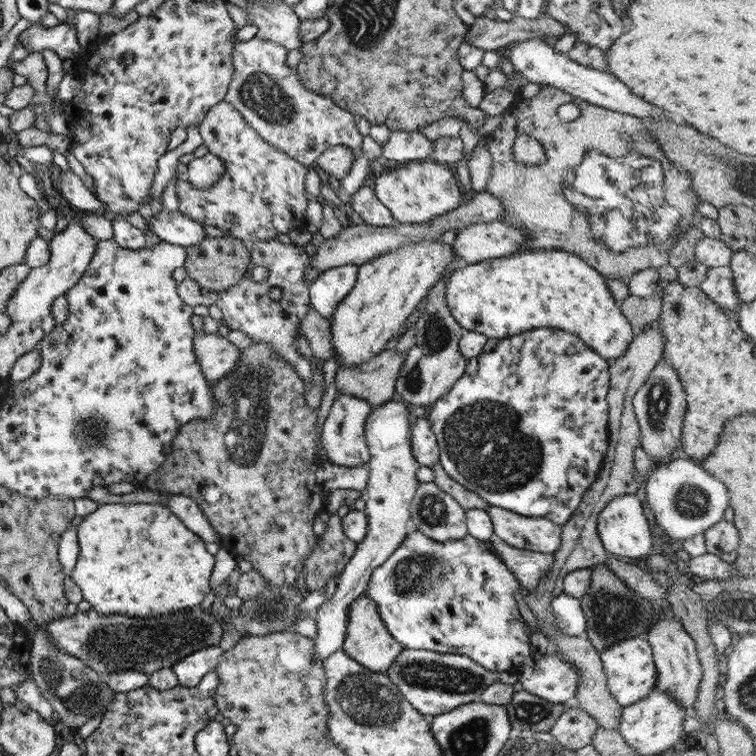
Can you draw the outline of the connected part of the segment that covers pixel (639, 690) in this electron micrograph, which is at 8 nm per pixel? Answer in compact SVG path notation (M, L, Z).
M643 637L625 638L621 642L609 644L605 651L599 653L604 674L606 675L606 688L611 697L619 706L629 706L643 698L646 698L653 690L657 681L657 672L652 660L649 643Z

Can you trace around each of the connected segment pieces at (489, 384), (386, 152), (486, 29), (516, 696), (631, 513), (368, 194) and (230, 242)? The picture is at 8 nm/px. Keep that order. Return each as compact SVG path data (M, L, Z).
M533 328L513 336L500 339L489 352L480 352L477 356L467 360L463 375L449 387L449 391L441 395L428 409L425 416L429 421L431 432L438 444L438 463L441 468L455 482L465 489L474 492L491 507L504 508L515 512L519 516L531 518L545 518L557 526L564 525L575 512L581 496L597 478L602 467L605 452L608 447L608 404L607 391L609 390L608 360L593 352L577 336L568 332L552 328Z
M390 131L387 141L381 144L381 157L395 160L398 164L429 159L433 142L415 131Z
M546 12L536 19L513 16L509 21L477 17L473 24L468 26L462 39L484 51L495 51L504 50L529 37L562 37L565 34L573 34L573 31L563 27L563 24L549 17Z
M514 691L506 705L506 714L513 733L519 731L547 732L567 708L577 706L574 701L550 703L524 691Z
M621 494L609 500L597 514L597 535L605 552L628 561L639 561L652 553L653 532L648 514L641 509L641 502L634 494Z
M369 186L359 188L350 197L350 206L359 215L365 225L391 226L395 223L389 210L377 201Z
M231 236L205 238L200 244L186 248L184 269L189 279L194 280L206 291L220 291L233 286L249 268L249 254L246 242Z

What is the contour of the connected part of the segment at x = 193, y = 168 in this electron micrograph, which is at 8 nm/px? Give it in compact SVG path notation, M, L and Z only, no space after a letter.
M206 153L194 158L187 165L187 182L195 188L207 189L211 187L224 173L223 159Z

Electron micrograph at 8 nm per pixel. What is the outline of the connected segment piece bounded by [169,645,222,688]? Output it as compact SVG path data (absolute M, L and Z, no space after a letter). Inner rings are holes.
M211 645L188 654L169 669L176 677L178 686L191 688L217 667L221 653L218 645Z

